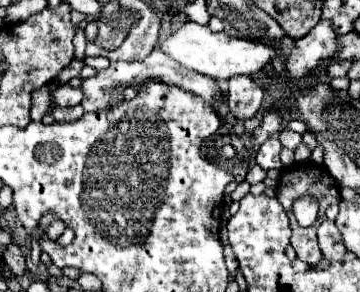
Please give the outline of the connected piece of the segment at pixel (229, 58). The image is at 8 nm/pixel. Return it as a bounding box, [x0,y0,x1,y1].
[159,22,275,80]

